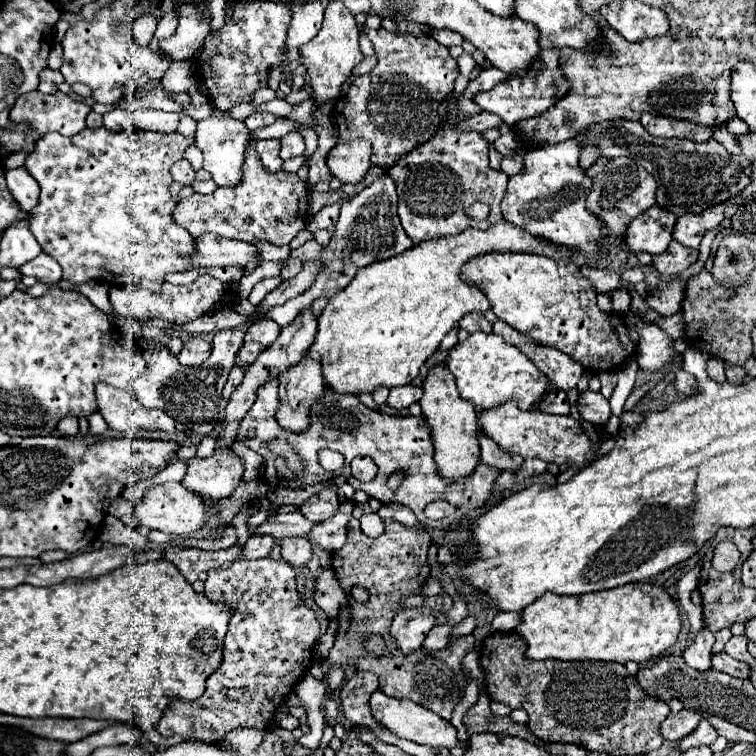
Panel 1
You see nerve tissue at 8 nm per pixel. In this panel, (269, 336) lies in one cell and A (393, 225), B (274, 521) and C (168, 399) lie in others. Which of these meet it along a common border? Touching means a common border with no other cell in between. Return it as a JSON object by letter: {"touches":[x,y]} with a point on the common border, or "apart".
{"A":{"touches":[271,319]},"B":"apart","C":{"touches":[245,331]}}

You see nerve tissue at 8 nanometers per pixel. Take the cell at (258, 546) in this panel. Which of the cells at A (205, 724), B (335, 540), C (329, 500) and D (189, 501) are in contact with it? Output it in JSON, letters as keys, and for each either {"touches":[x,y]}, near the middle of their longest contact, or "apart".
{"A":{"touches":[253,559]},"B":"apart","C":"apart","D":"apart"}

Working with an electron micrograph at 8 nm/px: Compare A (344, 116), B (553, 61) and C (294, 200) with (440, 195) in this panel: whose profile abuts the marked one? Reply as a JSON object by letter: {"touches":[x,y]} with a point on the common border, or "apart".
{"A":{"touches":[416,147]},"B":{"touches":[486,90]},"C":"apart"}

